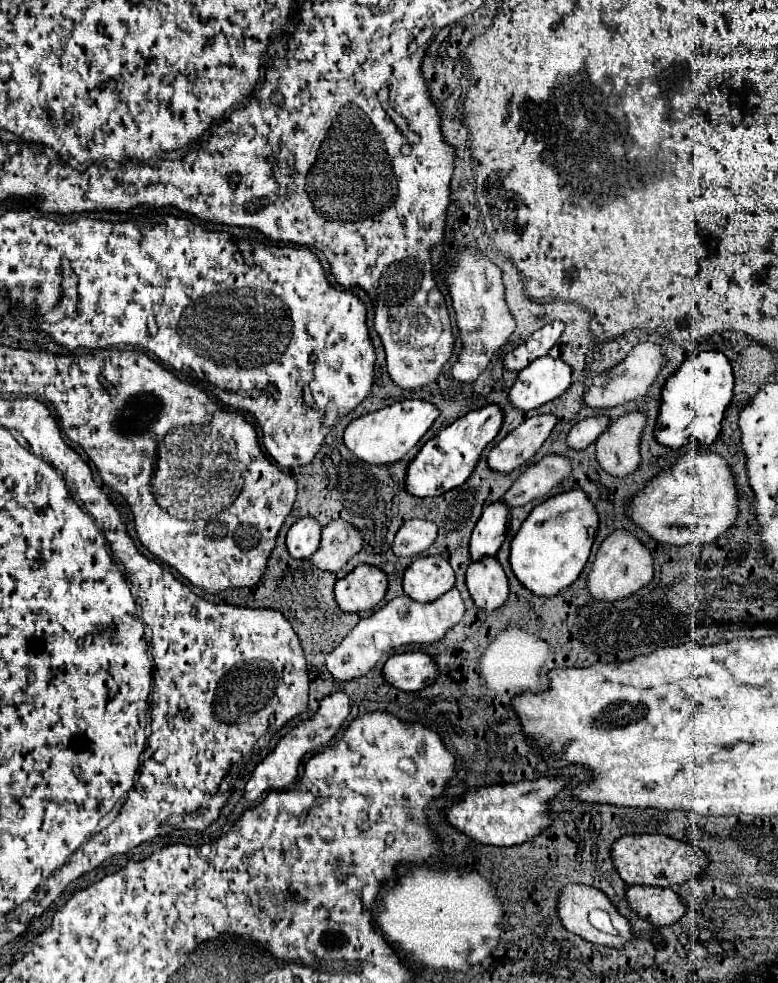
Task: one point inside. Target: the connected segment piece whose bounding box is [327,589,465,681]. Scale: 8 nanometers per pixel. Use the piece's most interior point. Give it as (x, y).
(401, 621)

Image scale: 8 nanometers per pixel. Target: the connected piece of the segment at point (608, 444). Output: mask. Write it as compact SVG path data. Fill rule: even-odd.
M627 413L609 425L595 441L595 457L603 471L613 477L627 477L639 467L639 441L645 425L643 413Z

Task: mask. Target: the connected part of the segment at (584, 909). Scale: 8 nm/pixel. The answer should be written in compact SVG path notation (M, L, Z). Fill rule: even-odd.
M569 883L569 885L565 885L565 889L561 889L561 893L557 895L557 913L559 913L561 925L563 925L565 929L569 929L571 933L583 937L585 941L591 941L591 943L597 943L597 945L623 947L625 941L629 941L629 939L633 937L629 921L627 921L625 917L621 917L621 915L617 913L617 909L615 909L615 905L607 899L607 895L601 893L601 891L595 889L595 887L587 887L587 885L579 885L579 883ZM593 909L603 909L603 911L607 911L607 913L611 915L611 921L613 921L613 927L617 929L617 935L609 935L609 933L597 931L597 929L589 923L587 915L589 915L589 911L593 911Z

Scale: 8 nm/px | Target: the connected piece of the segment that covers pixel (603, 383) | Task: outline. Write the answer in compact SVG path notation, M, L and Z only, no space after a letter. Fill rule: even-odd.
M639 343L629 351L629 355L621 363L617 363L609 371L603 371L601 375L597 375L593 379L591 387L585 391L581 401L583 401L583 405L587 405L591 409L603 409L603 407L617 407L627 401L633 401L637 397L643 397L649 391L651 383L657 379L657 373L661 371L663 365L665 365L665 357L663 357L663 351L659 345Z

